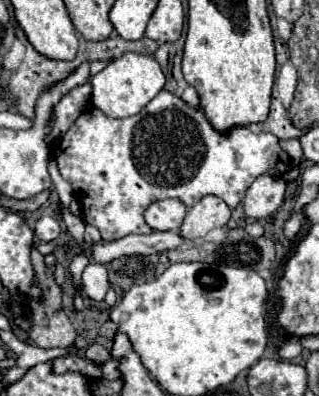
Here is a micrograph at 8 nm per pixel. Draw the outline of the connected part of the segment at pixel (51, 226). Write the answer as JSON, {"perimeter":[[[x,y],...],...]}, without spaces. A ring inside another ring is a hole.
{"perimeter":[[[39,217],[35,223],[35,235],[39,241],[55,241],[61,235],[61,225],[55,217]]]}

